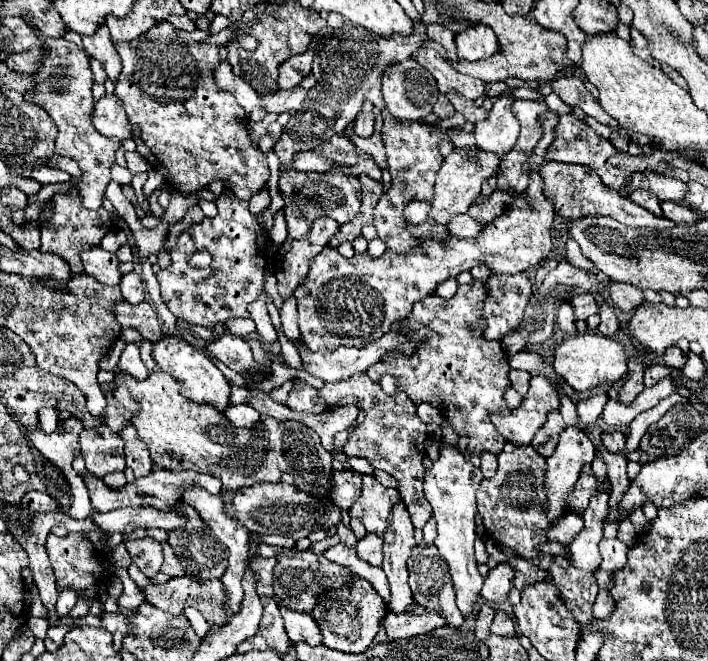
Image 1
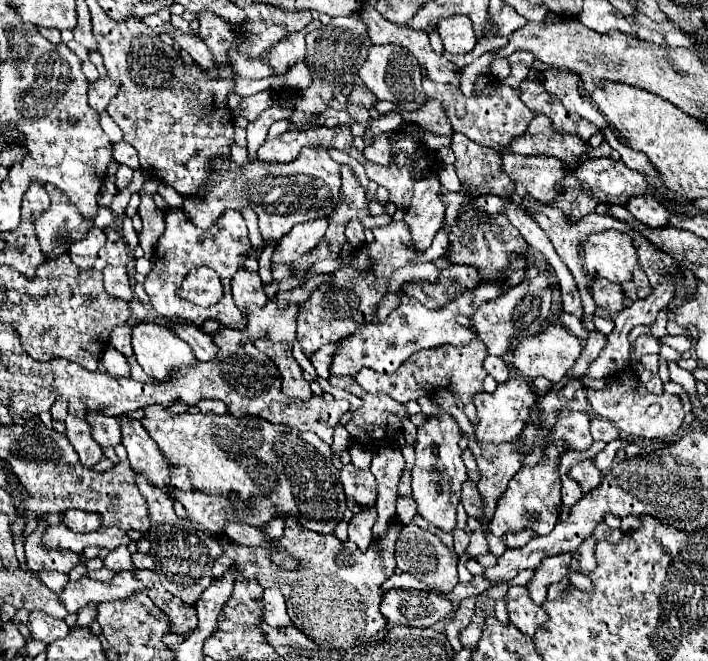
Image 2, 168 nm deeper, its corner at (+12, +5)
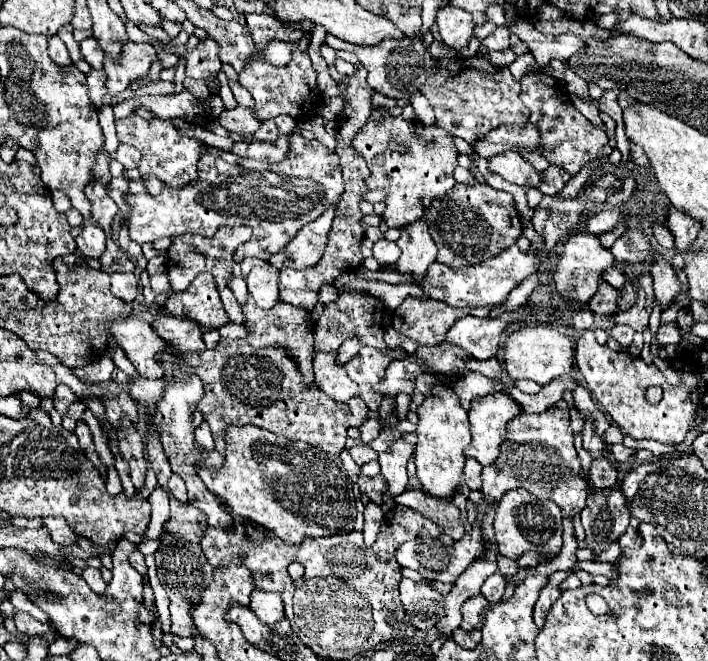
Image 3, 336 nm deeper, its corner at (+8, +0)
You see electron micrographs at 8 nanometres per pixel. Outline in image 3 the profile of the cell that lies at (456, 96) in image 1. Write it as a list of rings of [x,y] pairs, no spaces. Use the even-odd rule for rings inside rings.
[[[484,54],[470,58],[444,58],[434,62],[434,70],[428,72],[420,92],[428,98],[436,114],[436,126],[448,130],[472,144],[480,134],[500,124],[526,124],[528,108],[520,100],[520,82],[510,74],[508,68],[498,68]]]

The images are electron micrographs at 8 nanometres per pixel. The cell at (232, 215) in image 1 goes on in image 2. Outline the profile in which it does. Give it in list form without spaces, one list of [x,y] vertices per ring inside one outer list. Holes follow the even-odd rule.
[[[172,207],[166,213],[166,231],[158,239],[156,259],[154,259],[152,271],[146,275],[144,289],[150,297],[156,313],[166,319],[184,319],[196,327],[200,327],[206,319],[218,319],[226,327],[244,329],[248,325],[248,319],[236,309],[236,305],[232,301],[232,277],[236,271],[240,271],[244,267],[244,261],[248,259],[248,255],[250,255],[248,229],[238,211],[228,209],[212,223],[210,229],[200,229],[200,227],[192,225],[188,215],[180,207]],[[200,265],[208,265],[210,269],[214,269],[224,285],[224,297],[216,305],[206,307],[206,309],[192,305],[190,301],[184,301],[178,295],[178,289],[180,289],[186,273]]]

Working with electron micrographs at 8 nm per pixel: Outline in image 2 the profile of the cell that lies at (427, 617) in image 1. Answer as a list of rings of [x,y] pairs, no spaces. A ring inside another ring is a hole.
[[[390,589],[384,593],[380,613],[386,621],[406,627],[432,627],[450,617],[454,605],[450,599],[418,591],[418,589]]]

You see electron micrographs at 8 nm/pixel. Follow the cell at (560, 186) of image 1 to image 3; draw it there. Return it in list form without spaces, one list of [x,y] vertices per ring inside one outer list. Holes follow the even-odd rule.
[[[502,152],[492,156],[488,162],[488,172],[500,174],[504,180],[514,182],[518,186],[540,184],[540,172],[536,172],[528,162],[524,162],[518,152]]]

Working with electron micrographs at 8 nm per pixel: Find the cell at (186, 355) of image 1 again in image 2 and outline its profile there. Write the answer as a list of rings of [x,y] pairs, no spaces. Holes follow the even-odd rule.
[[[158,323],[134,325],[132,347],[140,367],[158,381],[166,381],[180,367],[192,367],[198,363],[186,341],[176,337],[170,327]]]

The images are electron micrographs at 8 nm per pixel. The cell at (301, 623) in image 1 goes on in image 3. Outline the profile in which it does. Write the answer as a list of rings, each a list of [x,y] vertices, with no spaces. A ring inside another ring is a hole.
[[[254,590],[250,594],[250,608],[258,614],[262,622],[278,622],[284,618],[284,606],[282,606],[282,596],[278,592],[260,592]]]

